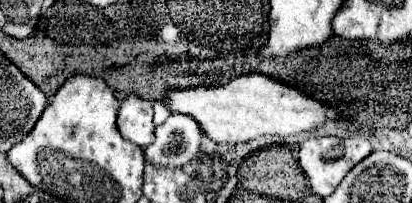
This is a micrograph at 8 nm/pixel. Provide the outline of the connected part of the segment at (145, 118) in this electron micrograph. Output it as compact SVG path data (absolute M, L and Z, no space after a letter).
M127 97L121 101L117 127L121 135L139 147L145 147L153 139L153 103L147 99Z

